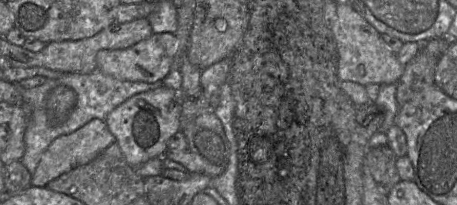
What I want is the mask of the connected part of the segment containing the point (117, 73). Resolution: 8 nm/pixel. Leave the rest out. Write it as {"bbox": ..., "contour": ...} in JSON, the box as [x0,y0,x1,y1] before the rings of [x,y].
{"bbox":[96,33,176,83],"contour":[[[153,33],[135,45],[117,50],[100,50],[96,55],[97,69],[119,80],[155,83],[162,81],[171,69],[176,55],[174,33]]]}

